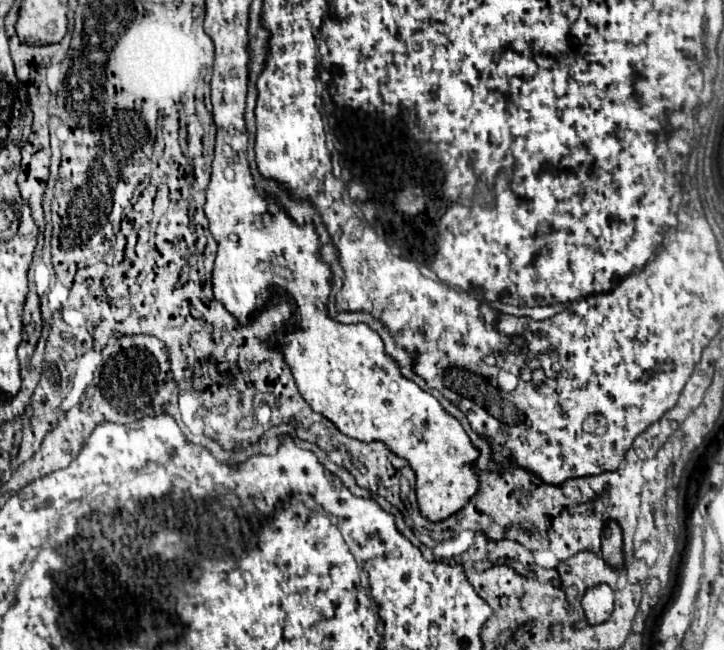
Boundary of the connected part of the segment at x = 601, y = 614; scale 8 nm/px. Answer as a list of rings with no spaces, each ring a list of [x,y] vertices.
[[[596,584],[588,588],[582,596],[582,608],[590,624],[606,622],[614,608],[614,592],[608,584]]]

